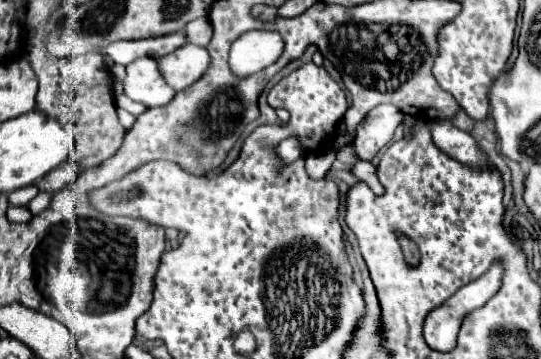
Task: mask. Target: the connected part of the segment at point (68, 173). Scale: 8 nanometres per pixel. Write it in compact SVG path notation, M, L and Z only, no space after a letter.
M63 162L59 168L51 170L51 174L47 174L47 178L41 178L35 186L39 188L39 192L59 192L65 184L69 184L75 176L79 174L79 168L75 162Z

